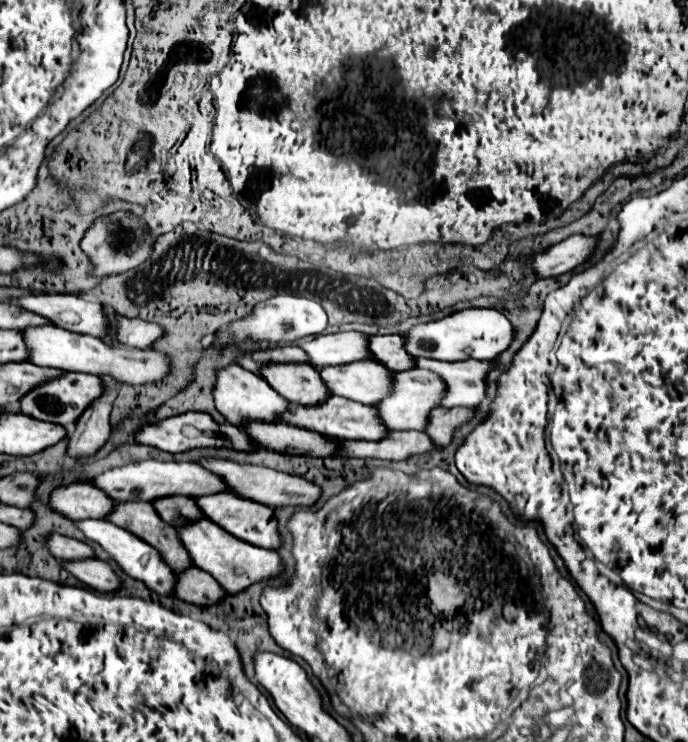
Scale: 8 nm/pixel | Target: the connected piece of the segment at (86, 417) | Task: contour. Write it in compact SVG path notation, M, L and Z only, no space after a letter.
M110 374L100 376L104 384L104 394L96 398L76 420L76 430L70 436L68 454L74 458L94 454L110 434L110 410L118 396L118 380Z

